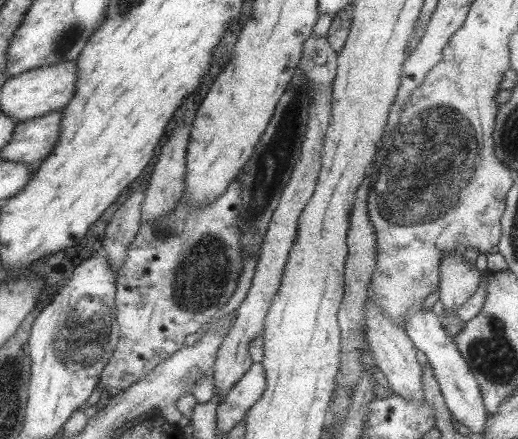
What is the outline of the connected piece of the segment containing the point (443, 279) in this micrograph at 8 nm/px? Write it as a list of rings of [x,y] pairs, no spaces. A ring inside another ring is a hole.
[[[444,255],[439,267],[437,291],[443,311],[446,311],[440,323],[449,336],[456,335],[462,329],[454,311],[476,293],[479,285],[476,267],[470,266],[462,255]]]

